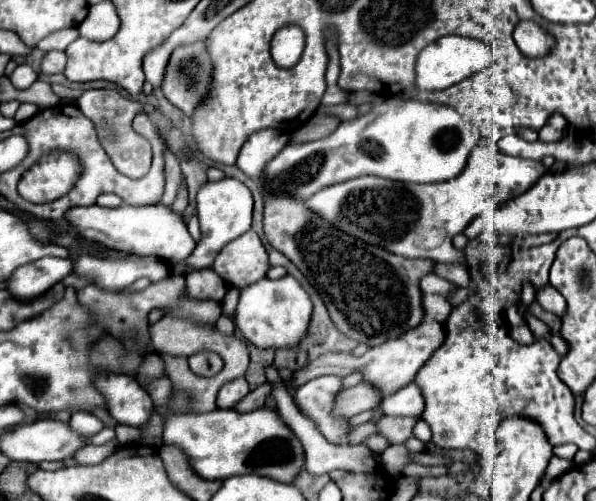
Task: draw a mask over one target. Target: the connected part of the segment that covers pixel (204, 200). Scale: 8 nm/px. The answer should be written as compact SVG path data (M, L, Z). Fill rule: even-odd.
M225 177L225 179L215 181L215 183L207 181L197 193L197 215L199 215L199 225L201 225L201 241L197 243L195 251L191 253L191 259L171 265L173 273L183 273L185 267L191 267L197 271L211 267L217 253L229 241L241 237L243 233L249 231L251 213L253 213L253 197L251 197L251 191L241 181L231 179L231 177Z

